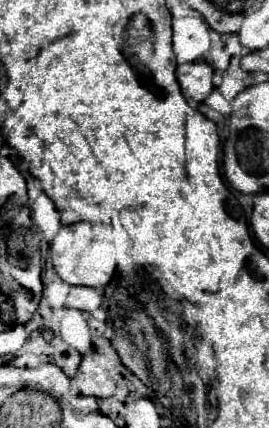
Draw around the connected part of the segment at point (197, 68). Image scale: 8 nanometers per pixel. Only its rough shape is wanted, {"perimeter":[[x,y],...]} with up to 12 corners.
{"perimeter":[[207,60],[181,64],[177,80],[185,96],[203,102],[213,90]]}

